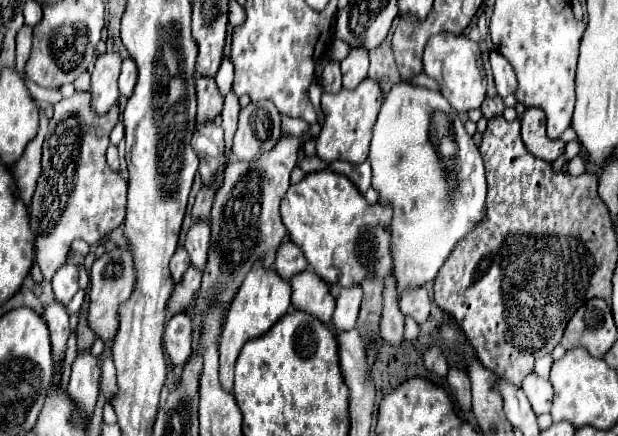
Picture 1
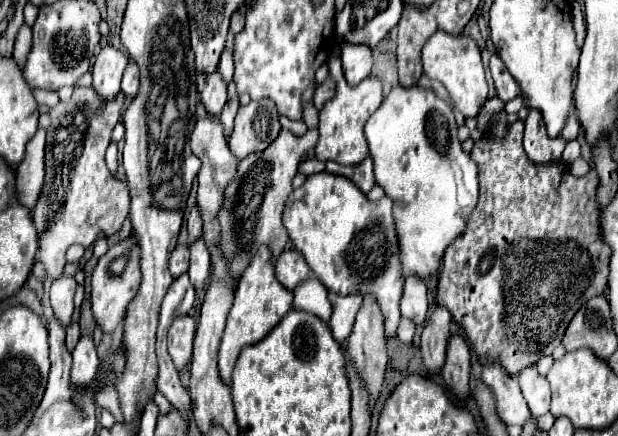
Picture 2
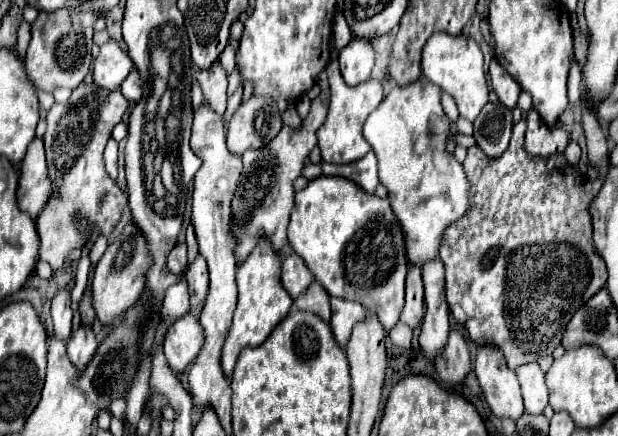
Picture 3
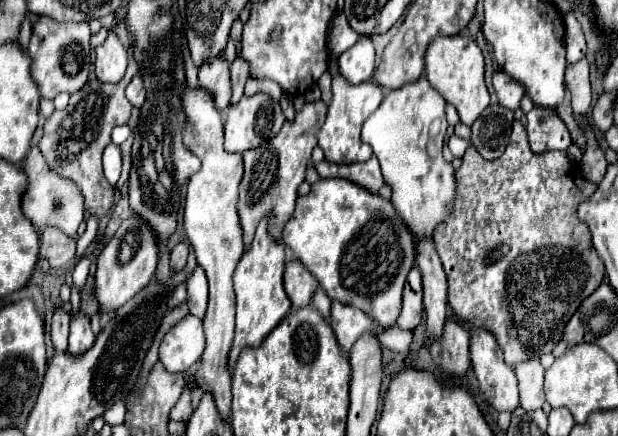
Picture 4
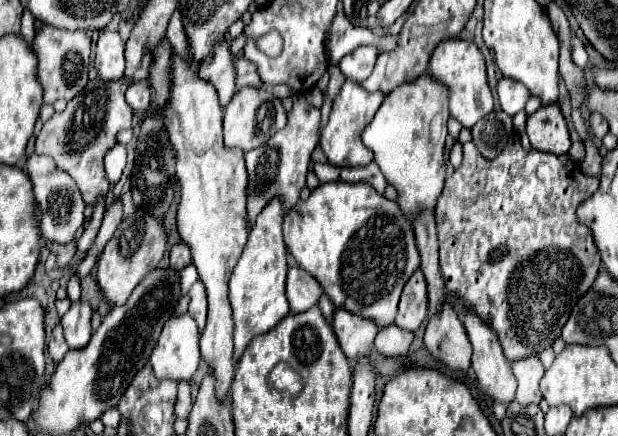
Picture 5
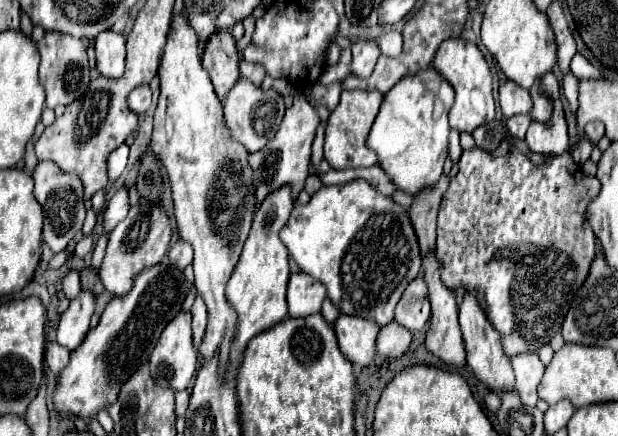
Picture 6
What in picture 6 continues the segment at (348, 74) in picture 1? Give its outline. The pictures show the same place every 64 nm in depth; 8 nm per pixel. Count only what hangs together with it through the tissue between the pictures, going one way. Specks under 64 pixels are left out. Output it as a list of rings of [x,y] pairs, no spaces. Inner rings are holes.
[[[364,40],[352,46],[352,74],[356,76],[370,76],[376,60],[380,56],[380,48],[374,40]]]

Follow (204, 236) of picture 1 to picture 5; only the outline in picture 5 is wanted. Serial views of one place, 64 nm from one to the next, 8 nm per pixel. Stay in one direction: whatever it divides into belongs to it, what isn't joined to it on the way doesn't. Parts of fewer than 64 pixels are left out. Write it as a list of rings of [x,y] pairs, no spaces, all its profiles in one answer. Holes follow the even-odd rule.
[[[196,282],[192,288],[190,288],[190,310],[188,314],[196,320],[198,324],[198,330],[202,334],[204,330],[204,324],[206,324],[206,292],[204,292],[204,286],[200,282]]]

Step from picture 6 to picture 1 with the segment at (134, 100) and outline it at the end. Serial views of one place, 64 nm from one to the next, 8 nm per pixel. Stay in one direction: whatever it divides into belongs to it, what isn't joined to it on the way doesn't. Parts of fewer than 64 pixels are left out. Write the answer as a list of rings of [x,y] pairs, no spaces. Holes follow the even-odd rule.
[[[126,58],[124,64],[122,64],[122,74],[120,74],[120,96],[122,96],[122,100],[132,96],[136,80],[138,80],[136,64],[134,64],[132,58]]]

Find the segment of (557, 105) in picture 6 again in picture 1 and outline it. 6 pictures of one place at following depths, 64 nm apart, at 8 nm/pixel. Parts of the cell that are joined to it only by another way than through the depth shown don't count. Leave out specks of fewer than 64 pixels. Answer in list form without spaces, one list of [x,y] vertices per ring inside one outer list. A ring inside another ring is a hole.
[[[526,108],[520,122],[522,122],[522,140],[532,156],[544,162],[554,162],[560,154],[564,154],[564,142],[550,140],[546,136],[544,112],[540,112],[540,108]]]

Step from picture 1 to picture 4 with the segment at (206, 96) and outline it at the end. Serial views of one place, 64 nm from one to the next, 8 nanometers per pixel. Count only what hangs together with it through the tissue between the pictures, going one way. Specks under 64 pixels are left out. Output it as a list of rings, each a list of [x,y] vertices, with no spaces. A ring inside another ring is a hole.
[[[216,56],[200,66],[198,84],[212,92],[218,110],[224,112],[230,106],[230,98],[232,98],[230,64],[222,56]]]

